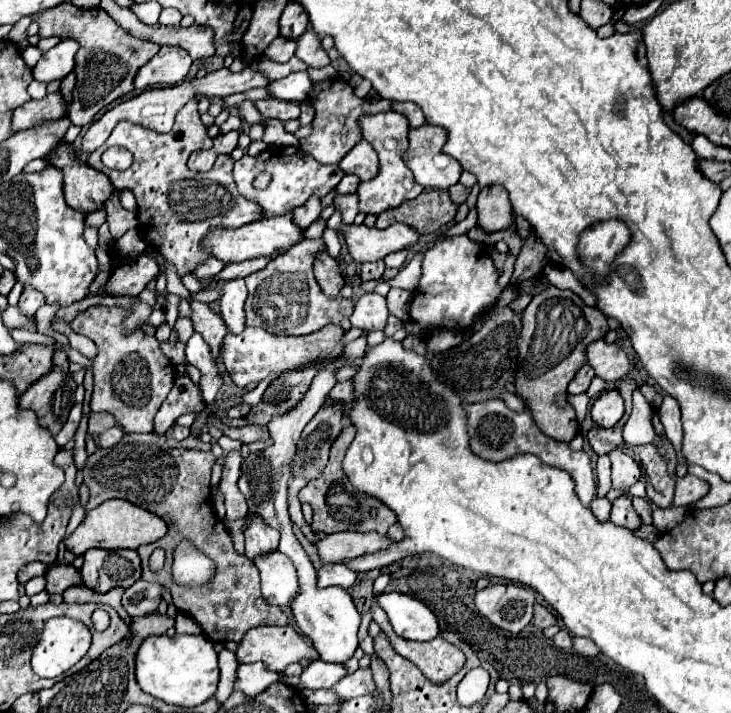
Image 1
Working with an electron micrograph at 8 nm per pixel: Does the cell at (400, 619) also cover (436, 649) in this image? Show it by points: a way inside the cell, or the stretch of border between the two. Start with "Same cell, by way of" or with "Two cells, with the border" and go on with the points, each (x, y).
Two cells, with the border (375, 599), (378, 600), (379, 606), (387, 613), (389, 622), (397, 636), (415, 642), (428, 642), (440, 635)

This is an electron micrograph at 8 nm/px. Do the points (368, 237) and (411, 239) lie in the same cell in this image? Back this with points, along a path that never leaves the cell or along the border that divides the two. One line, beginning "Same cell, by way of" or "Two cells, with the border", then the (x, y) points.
Same cell, by way of (389, 241)

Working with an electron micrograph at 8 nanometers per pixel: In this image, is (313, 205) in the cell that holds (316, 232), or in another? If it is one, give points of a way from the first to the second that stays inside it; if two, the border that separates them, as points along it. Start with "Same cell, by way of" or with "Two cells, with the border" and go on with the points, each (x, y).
Two cells, with the border (304, 231), (313, 222), (315, 222), (315, 220), (317, 220), (320, 217)

